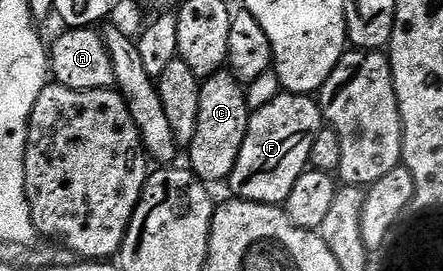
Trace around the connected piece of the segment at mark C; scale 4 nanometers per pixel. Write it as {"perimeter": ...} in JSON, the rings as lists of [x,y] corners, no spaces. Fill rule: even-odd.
{"perimeter":[[[222,69],[204,80],[200,89],[199,117],[196,118],[195,137],[188,144],[188,168],[207,185],[228,180],[238,160],[239,150],[246,139],[251,109],[246,90],[233,73]]]}

